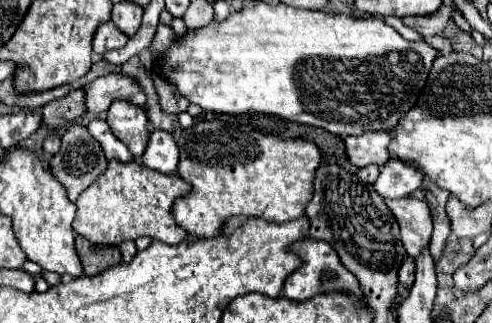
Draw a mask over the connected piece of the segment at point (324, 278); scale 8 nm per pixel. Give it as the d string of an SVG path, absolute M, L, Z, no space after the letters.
M311 238L297 240L297 242L293 242L289 246L289 252L293 252L295 256L299 256L301 262L303 262L291 276L287 276L287 280L283 284L283 296L287 296L289 300L299 300L301 302L301 300L309 300L309 298L313 298L317 294L333 292L333 290L353 292L359 298L363 296L361 286L357 284L355 276L347 268L343 268L343 264L335 256L333 248L329 244L323 244L323 240L311 240Z

